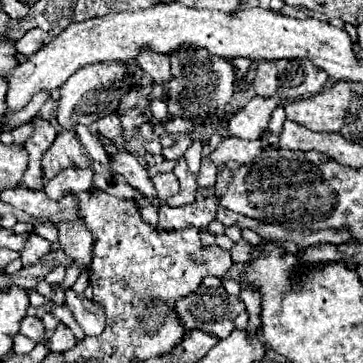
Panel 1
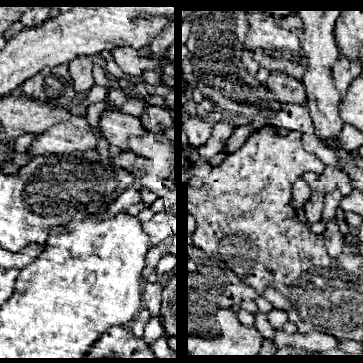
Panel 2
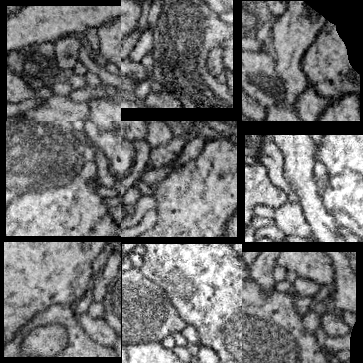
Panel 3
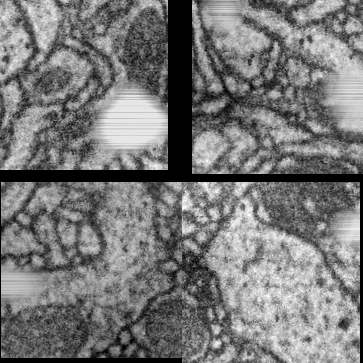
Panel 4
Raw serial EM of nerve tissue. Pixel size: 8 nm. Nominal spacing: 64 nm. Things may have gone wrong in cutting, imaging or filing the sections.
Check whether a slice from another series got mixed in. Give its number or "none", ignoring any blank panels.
none

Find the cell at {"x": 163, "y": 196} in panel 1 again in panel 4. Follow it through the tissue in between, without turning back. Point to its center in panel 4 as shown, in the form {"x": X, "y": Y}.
{"x": 154, "y": 149}

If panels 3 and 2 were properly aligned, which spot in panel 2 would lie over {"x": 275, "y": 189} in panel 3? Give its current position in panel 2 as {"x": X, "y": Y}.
{"x": 312, "y": 152}

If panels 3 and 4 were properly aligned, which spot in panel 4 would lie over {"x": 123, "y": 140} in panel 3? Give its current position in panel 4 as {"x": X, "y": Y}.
{"x": 218, "y": 163}

